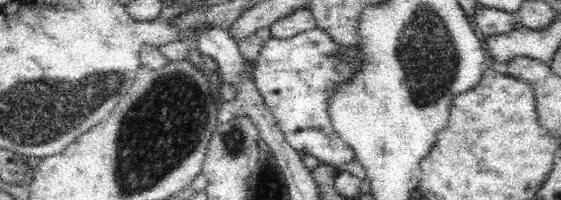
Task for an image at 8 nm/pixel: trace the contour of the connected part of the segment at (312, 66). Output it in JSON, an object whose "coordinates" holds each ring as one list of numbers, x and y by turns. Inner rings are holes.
{"coordinates":[[322,28,306,30,287,40,271,37,267,40,258,56,258,63,253,68,254,81,264,98,266,107,273,113,278,127,285,135,286,142,298,153,309,154,323,162,323,164,340,170,340,166,349,162,358,161,353,149,337,134,328,113,331,89,349,81,354,76,354,70,362,64,362,52,355,46,343,46,334,43,329,34]]}

